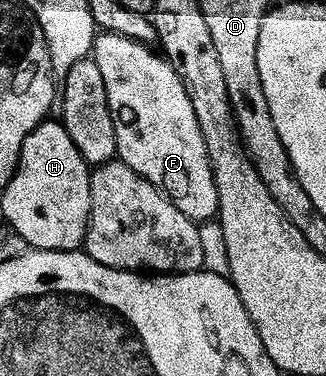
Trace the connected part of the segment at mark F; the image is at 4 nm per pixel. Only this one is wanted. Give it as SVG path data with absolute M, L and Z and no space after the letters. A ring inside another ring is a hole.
M100 33L96 37L93 57L97 68L101 68L105 92L109 92L109 108L117 132L118 161L149 180L149 184L156 186L180 212L189 216L191 222L202 224L218 219L217 184L211 171L205 136L201 136L201 124L197 124L197 112L193 112L193 100L189 100L189 92L185 92L185 84L181 84L181 76L177 76L174 67L167 63L162 53L155 52L152 47L125 36Z

